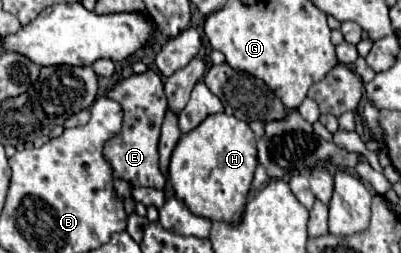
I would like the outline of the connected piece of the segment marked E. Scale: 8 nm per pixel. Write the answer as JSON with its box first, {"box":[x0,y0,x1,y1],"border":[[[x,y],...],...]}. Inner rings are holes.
{"box":[105,70,167,188],"border":[[[147,70],[145,74],[133,74],[119,82],[113,90],[107,92],[109,98],[117,100],[125,110],[125,120],[121,132],[111,138],[105,146],[105,158],[111,162],[115,176],[129,180],[135,188],[137,186],[151,186],[151,188],[163,188],[165,176],[159,168],[159,132],[163,124],[163,116],[167,110],[167,98],[163,92],[161,76],[153,70]]]}

